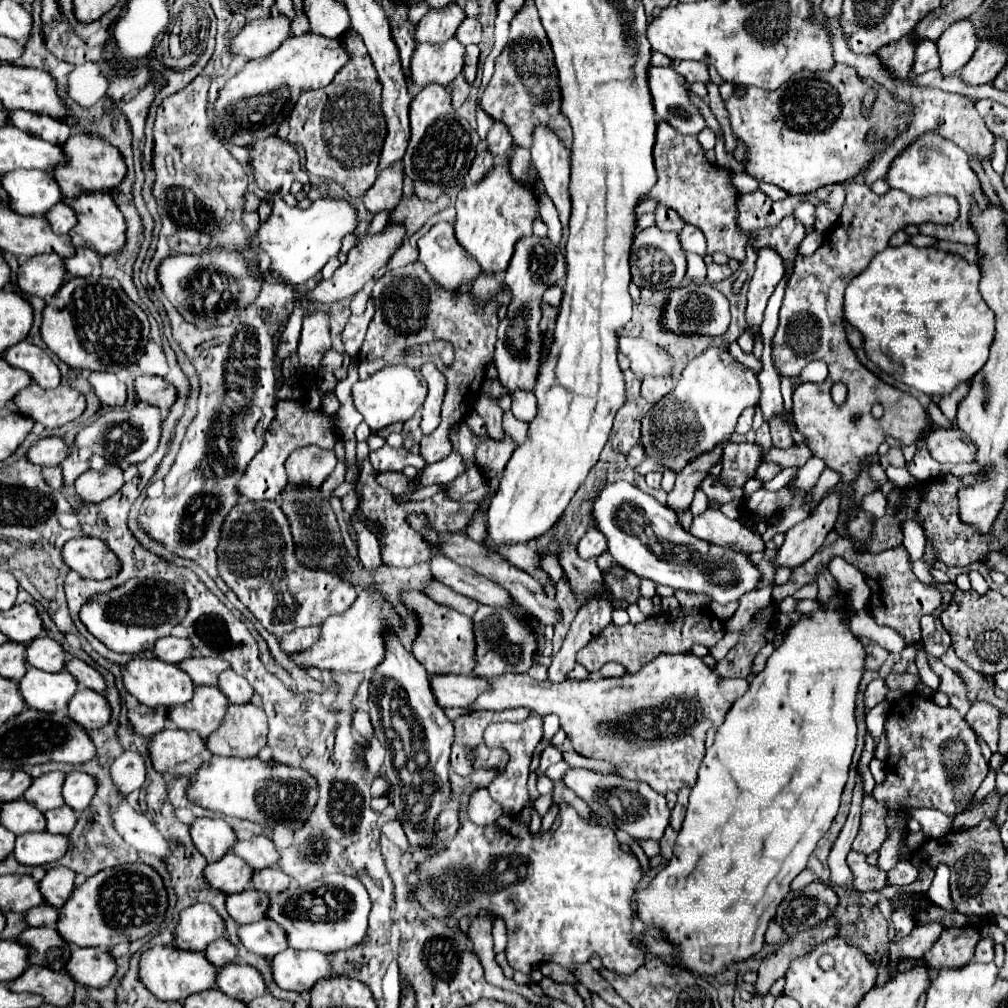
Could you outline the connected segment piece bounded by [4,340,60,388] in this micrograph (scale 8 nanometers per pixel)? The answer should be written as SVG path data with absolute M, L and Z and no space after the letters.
M22 340L20 344L8 348L4 352L4 360L14 366L26 370L42 388L58 388L60 386L60 370L52 362L52 358L36 344Z

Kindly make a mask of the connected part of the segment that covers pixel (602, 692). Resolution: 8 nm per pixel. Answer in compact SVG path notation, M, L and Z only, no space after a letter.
M660 654L656 656L652 662L648 662L640 672L636 674L624 674L620 678L596 678L596 680L564 680L560 684L552 684L550 680L534 680L530 678L528 674L508 674L508 676L496 676L492 680L492 690L490 692L484 692L474 706L470 708L480 708L480 710L506 710L506 708L514 708L514 706L526 706L530 708L530 712L536 712L540 716L546 716L546 714L558 714L560 718L560 726L562 730L568 734L568 740L572 742L572 748L576 752L580 752L582 756L588 756L588 758L604 758L608 760L610 764L614 764L620 772L620 776L628 778L628 780L638 780L638 782L646 782L650 784L658 794L666 794L666 792L678 792L680 788L684 786L694 786L696 784L696 772L698 772L698 766L704 758L704 736L706 736L706 730L712 728L712 726L720 726L724 722L724 716L726 712L730 710L730 706L748 690L748 682L744 678L722 678L718 676L710 666L706 666L702 662L702 658L694 656L694 654Z

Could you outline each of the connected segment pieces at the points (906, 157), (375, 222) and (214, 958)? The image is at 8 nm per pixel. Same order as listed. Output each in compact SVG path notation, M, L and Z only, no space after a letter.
M930 132L922 136L916 144L906 148L900 158L896 158L888 170L888 184L890 188L906 192L910 198L926 198L932 194L948 194L954 196L960 202L960 216L954 224L938 226L938 224L922 224L920 232L930 234L940 240L952 240L952 242L964 242L964 244L976 244L978 232L974 230L970 218L972 218L972 204L978 204L980 210L990 208L994 202L982 192L978 176L974 174L970 166L970 158L964 150L960 150L956 144L948 140L940 140L936 132Z
M382 211L378 214L376 214L373 217L373 219L371 220L370 225L369 225L367 231L365 232L365 234L360 236L359 242L360 242L360 240L362 240L362 238L364 238L364 236L366 236L368 234L376 234L376 233L382 231L388 222L389 214L391 214L390 211Z
M220 938L206 948L206 958L210 962L214 962L218 968L222 968L238 958L238 948L234 944L230 944L226 938Z

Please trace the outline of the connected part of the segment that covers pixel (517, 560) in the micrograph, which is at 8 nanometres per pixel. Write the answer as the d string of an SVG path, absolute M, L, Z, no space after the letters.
M518 543L497 549L503 558L528 574L545 580L547 573L540 567L541 558L535 553L532 544Z

